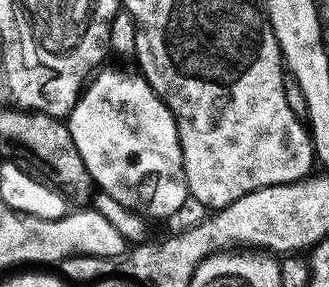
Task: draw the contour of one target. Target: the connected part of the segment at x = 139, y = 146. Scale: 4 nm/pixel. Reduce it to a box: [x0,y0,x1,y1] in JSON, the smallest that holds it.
[66,68,188,220]

